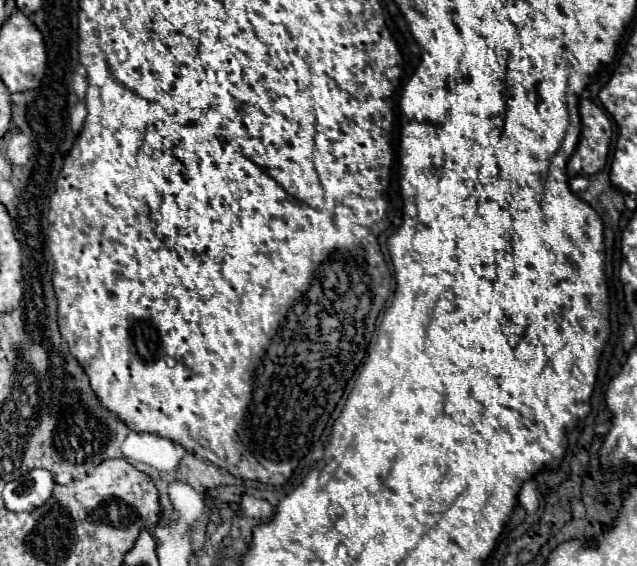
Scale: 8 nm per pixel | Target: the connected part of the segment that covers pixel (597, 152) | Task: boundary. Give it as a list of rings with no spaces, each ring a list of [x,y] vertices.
[[[581,101],[579,113],[583,131],[581,141],[567,163],[569,177],[595,175],[601,171],[607,165],[613,137],[613,125],[609,117],[593,101]]]

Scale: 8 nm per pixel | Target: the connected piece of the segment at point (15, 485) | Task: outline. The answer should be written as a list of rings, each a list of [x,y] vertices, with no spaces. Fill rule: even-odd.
[[[33,469],[15,481],[9,481],[3,489],[3,501],[9,511],[33,511],[41,507],[55,487],[53,475],[45,469]]]

